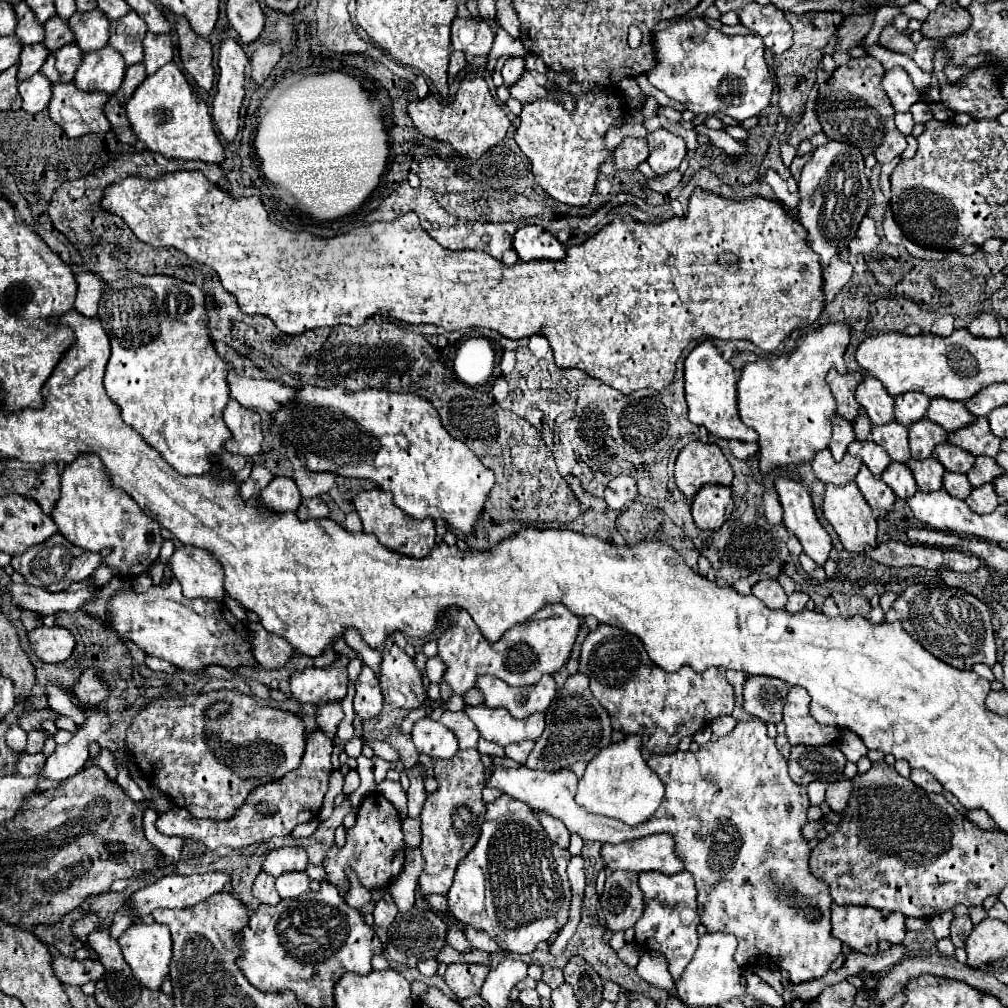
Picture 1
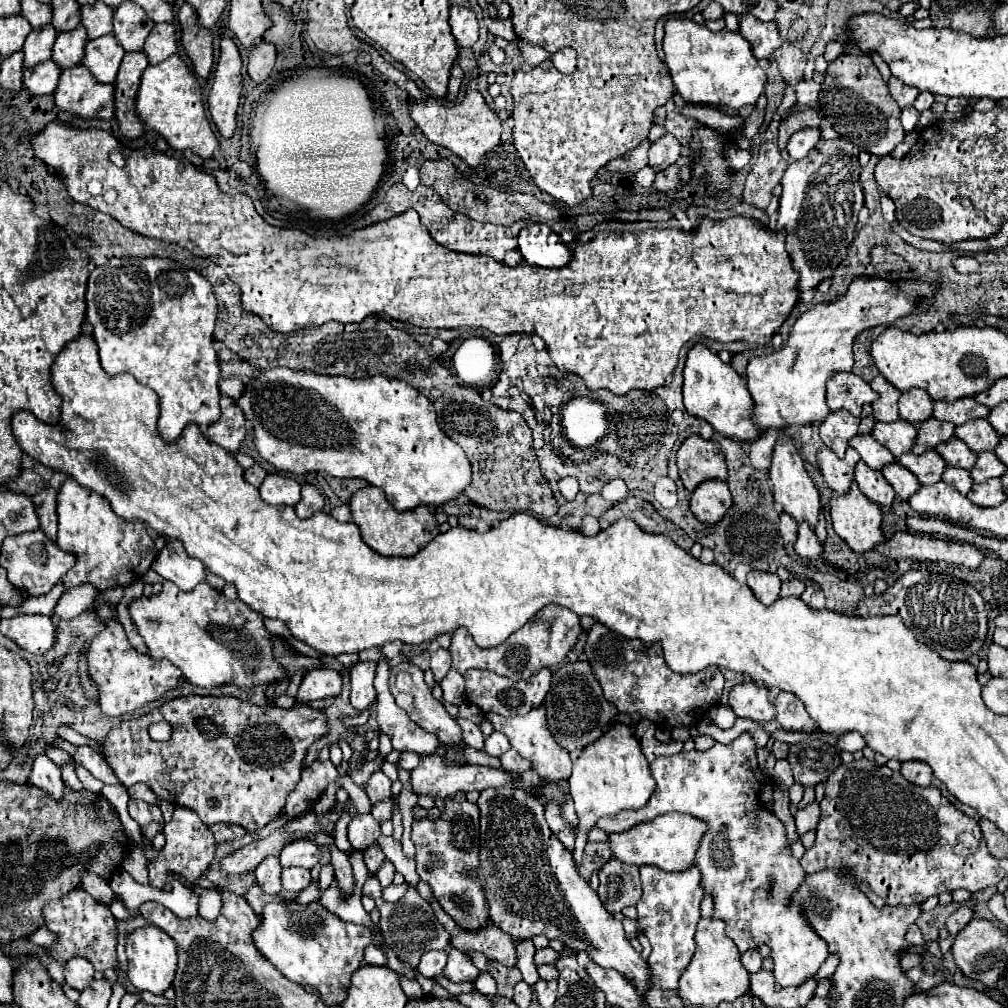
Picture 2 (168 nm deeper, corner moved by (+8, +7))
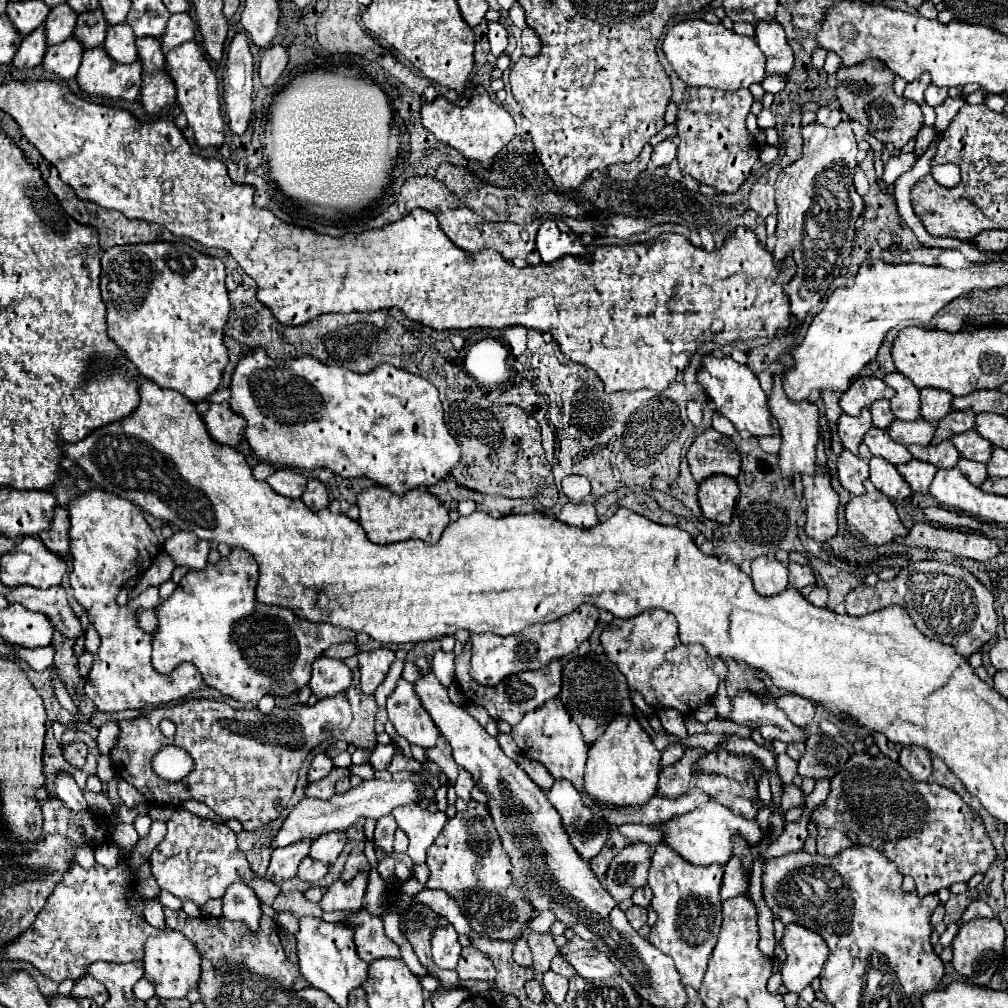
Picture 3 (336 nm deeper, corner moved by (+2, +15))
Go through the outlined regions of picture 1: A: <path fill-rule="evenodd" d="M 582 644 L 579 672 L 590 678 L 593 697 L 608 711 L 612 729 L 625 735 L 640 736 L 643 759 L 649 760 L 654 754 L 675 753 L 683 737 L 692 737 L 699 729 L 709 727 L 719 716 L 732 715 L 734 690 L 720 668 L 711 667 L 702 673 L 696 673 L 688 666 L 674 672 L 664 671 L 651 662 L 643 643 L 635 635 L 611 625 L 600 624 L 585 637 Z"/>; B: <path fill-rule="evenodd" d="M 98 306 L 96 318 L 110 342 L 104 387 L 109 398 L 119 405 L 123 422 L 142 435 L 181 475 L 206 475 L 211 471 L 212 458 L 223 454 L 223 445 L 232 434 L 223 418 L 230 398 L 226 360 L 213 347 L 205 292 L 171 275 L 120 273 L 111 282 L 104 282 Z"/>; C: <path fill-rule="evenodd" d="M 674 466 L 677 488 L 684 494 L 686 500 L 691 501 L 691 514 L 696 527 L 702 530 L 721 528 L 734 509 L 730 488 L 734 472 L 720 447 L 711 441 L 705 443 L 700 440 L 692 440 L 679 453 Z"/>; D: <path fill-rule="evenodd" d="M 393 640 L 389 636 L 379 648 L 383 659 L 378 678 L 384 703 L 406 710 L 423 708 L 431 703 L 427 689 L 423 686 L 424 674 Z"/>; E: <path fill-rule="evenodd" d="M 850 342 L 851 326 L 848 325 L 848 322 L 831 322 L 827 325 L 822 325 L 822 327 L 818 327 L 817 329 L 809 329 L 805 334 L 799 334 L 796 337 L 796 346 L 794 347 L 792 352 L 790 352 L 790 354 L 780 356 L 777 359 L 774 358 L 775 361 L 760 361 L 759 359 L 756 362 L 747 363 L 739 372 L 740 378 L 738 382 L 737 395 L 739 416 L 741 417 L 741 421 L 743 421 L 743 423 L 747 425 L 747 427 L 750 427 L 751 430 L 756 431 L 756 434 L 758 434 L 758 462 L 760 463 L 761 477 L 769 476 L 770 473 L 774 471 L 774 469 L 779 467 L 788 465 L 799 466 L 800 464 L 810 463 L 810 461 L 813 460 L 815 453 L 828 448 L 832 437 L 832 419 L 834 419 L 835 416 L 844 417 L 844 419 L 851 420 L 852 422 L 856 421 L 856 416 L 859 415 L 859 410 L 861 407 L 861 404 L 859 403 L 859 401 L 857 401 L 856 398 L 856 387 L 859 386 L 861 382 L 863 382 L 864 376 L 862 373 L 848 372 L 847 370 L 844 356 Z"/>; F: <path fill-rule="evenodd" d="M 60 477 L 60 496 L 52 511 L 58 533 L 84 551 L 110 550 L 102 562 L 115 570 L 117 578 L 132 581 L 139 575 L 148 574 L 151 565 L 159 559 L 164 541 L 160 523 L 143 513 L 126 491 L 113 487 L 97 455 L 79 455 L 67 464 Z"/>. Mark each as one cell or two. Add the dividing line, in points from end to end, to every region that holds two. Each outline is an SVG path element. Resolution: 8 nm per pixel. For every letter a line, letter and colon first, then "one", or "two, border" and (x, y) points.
A: one
B: one
C: two, border (729, 486), (717, 483), (705, 484), (691, 500)
D: one
E: two, border (848, 372), (839, 373), (832, 369), (825, 377), (826, 384), (836, 403), (836, 415)
F: one

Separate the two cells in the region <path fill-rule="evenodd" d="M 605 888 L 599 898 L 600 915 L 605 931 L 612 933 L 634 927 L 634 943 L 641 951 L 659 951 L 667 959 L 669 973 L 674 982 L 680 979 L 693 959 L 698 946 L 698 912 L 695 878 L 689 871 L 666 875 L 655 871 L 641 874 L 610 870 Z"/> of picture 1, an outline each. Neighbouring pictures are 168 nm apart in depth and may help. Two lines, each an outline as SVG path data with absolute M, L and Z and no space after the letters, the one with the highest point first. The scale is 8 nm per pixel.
M610 870L606 877L605 888L599 898L605 931L612 933L634 927L646 904L639 888L639 874Z
M655 871L639 874L639 888L643 892L645 908L641 918L635 923L634 943L641 951L659 951L667 959L669 973L674 982L680 979L685 968L693 959L698 946L698 912L695 878L689 871L666 875Z

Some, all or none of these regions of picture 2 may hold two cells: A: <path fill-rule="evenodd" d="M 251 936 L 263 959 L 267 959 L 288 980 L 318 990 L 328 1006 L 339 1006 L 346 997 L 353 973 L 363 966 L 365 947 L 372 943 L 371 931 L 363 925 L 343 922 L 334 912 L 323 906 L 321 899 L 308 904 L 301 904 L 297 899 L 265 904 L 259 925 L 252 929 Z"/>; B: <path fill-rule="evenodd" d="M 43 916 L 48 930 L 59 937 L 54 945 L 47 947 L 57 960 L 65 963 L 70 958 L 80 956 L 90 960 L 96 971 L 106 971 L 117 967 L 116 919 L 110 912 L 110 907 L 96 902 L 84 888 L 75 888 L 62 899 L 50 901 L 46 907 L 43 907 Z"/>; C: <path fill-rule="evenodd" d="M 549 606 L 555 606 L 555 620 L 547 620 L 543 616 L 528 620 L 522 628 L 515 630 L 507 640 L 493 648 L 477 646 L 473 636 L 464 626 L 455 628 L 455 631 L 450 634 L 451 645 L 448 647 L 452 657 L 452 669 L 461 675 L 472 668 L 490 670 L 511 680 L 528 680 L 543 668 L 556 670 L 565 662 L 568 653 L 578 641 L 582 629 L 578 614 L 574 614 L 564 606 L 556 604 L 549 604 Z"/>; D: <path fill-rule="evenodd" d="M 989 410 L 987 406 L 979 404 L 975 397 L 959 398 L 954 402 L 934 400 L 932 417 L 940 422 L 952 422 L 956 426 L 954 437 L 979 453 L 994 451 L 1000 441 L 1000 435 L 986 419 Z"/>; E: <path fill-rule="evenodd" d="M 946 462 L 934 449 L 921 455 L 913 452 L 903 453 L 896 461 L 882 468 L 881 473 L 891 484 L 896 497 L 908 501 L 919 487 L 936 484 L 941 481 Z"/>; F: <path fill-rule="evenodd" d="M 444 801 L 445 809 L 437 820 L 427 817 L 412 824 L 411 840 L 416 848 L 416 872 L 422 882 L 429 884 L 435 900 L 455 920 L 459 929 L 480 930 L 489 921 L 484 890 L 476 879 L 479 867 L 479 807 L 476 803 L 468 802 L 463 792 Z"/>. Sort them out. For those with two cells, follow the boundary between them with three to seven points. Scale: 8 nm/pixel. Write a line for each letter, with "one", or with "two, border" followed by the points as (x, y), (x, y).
A: one
B: one
C: one
D: two, border (985, 418), (969, 419), (956, 427)
E: two, border (896, 461), (906, 467), (921, 484)
F: one

